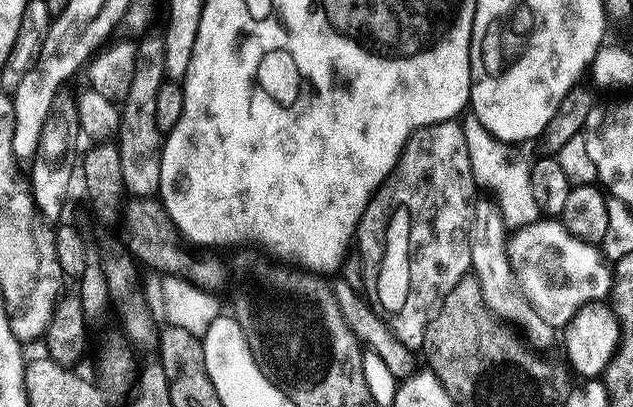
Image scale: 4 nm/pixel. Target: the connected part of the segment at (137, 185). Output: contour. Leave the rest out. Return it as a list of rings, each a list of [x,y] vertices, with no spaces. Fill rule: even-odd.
[[[158,37],[137,43],[137,66],[131,90],[120,106],[120,139],[117,143],[125,193],[135,194],[138,200],[150,200],[158,194],[160,188],[160,164],[162,163],[162,144],[164,134],[156,124],[157,93],[166,78],[164,68],[165,47]]]

